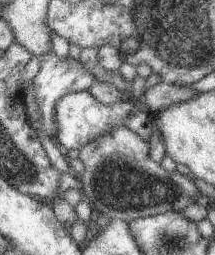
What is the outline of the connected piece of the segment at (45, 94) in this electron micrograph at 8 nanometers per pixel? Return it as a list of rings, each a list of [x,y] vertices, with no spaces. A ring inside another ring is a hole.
[[[51,49],[39,59],[39,69],[31,81],[42,128],[51,139],[56,130],[54,103],[65,94],[87,90],[94,77],[78,59],[59,58]]]

